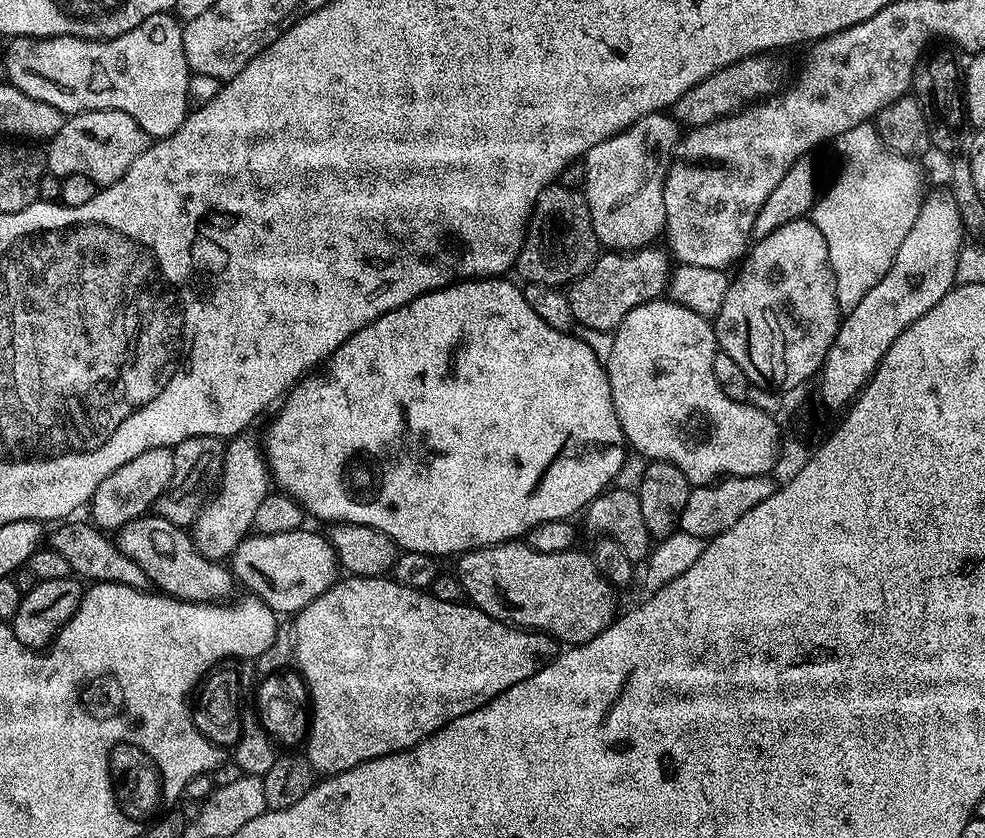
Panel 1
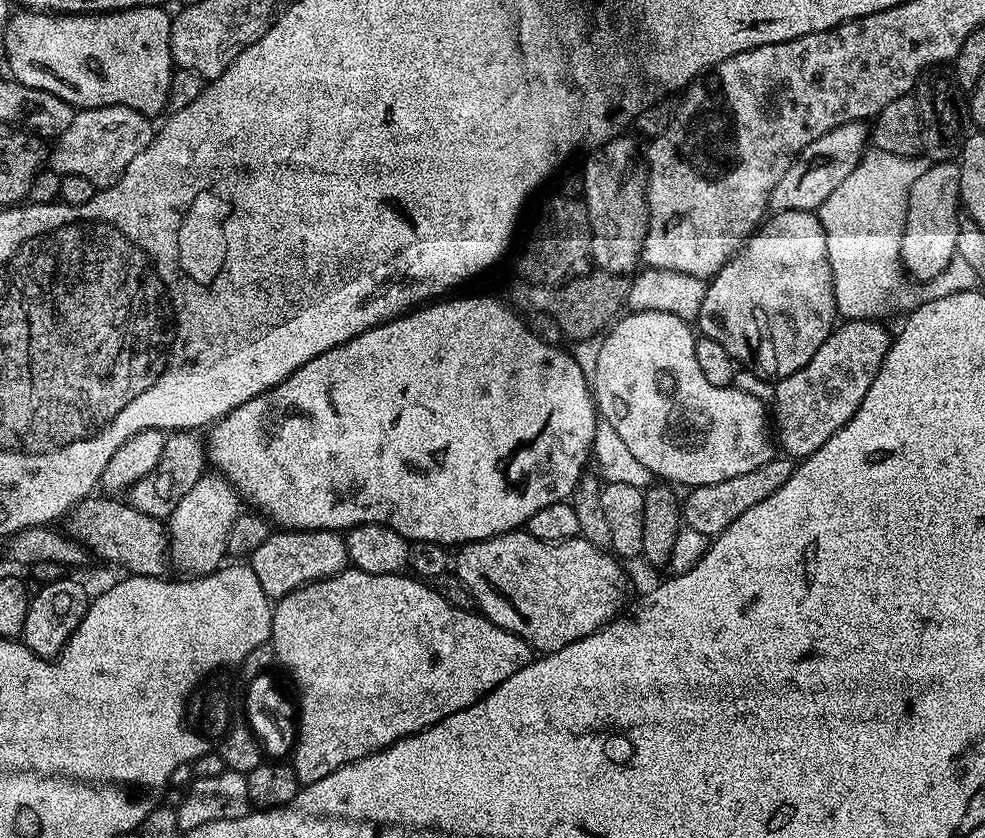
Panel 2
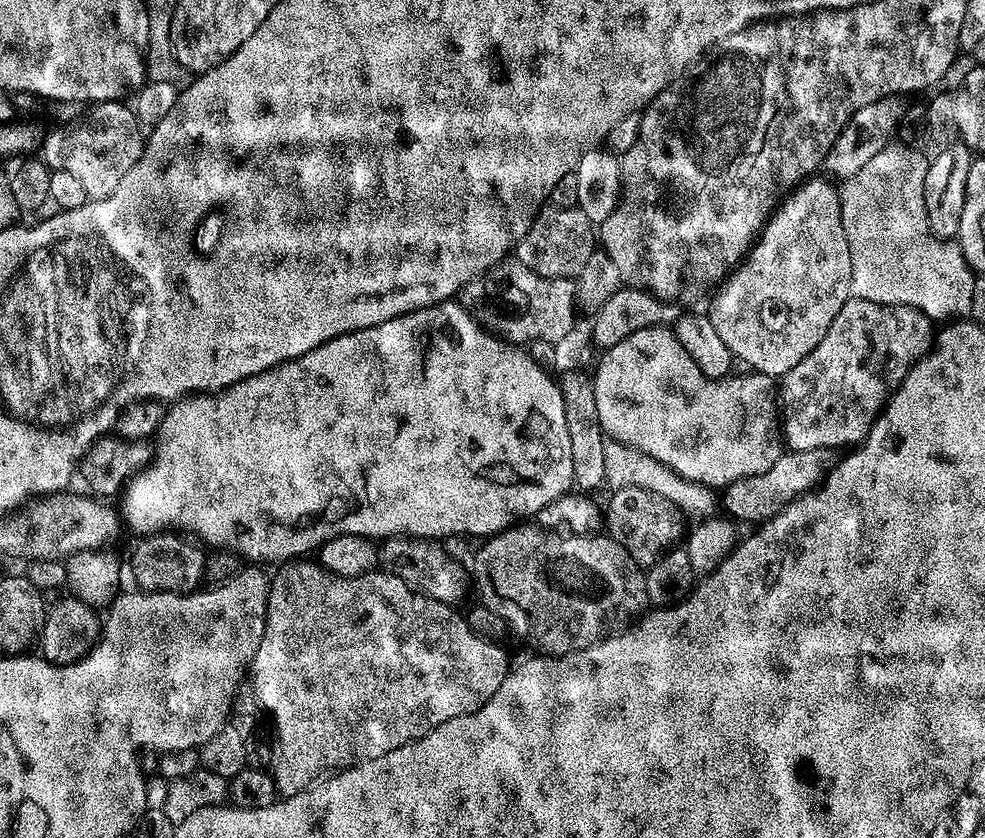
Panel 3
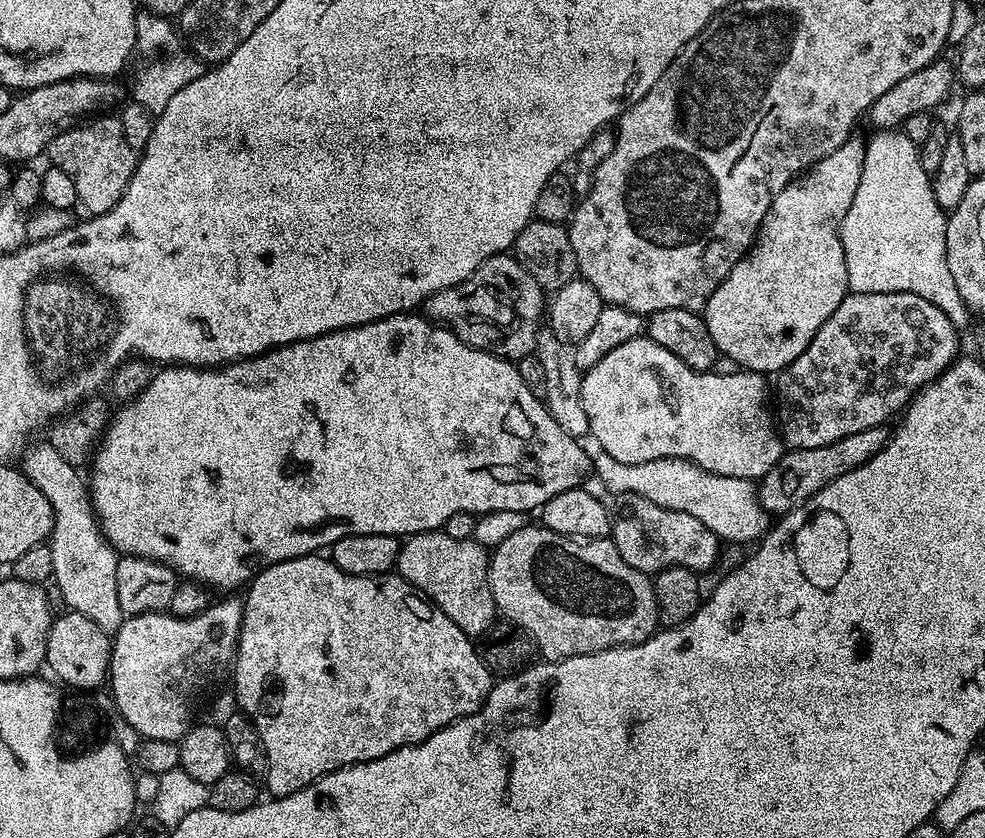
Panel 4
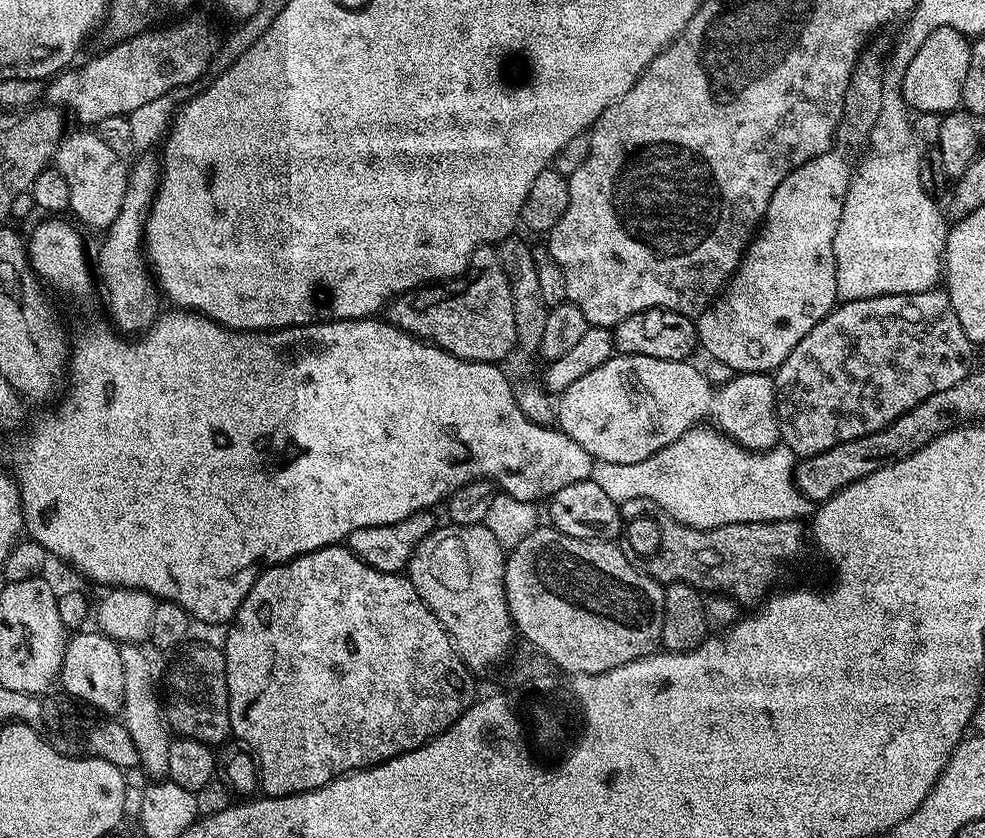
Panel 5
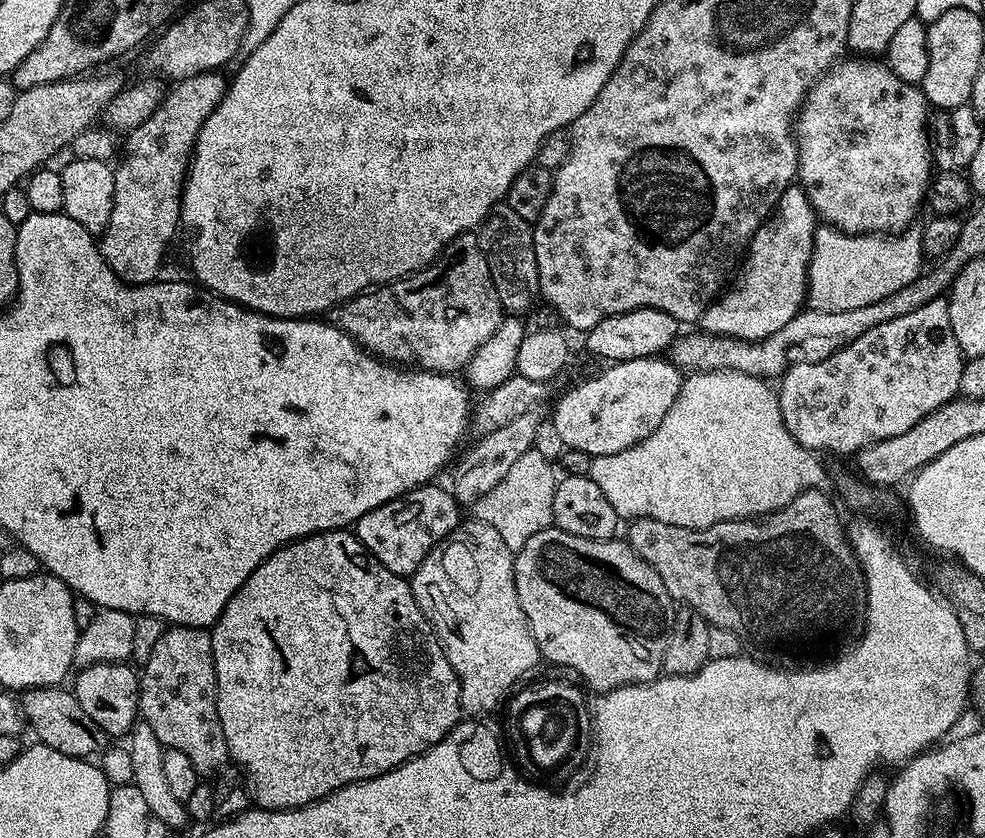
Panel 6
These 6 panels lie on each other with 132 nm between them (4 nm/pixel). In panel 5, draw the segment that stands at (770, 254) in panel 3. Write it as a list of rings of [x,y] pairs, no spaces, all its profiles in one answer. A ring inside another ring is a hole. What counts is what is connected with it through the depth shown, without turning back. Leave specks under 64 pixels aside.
[[[865,47],[856,59],[850,82],[846,86],[844,116],[836,127],[835,146],[813,160],[807,160],[802,166],[786,174],[786,178],[782,178],[778,190],[774,190],[774,198],[770,198],[770,206],[763,221],[752,243],[741,256],[731,280],[710,307],[695,317],[699,347],[705,348],[712,360],[730,366],[733,373],[775,373],[780,364],[790,358],[790,350],[794,350],[794,346],[798,346],[798,342],[802,342],[802,338],[806,338],[806,334],[810,334],[810,330],[814,330],[818,322],[826,319],[838,303],[834,234],[838,234],[842,206],[854,175],[854,160],[852,164],[851,158],[840,148],[865,147],[874,130],[874,122],[878,122],[878,113],[882,111],[882,78],[886,52],[872,47]]]

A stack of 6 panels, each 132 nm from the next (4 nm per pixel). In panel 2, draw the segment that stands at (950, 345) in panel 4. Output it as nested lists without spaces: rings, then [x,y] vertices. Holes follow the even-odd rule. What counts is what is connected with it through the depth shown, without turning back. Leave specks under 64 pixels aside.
[[[879,319],[871,320],[844,320],[839,326],[833,327],[832,333],[818,346],[818,354],[802,366],[794,374],[786,378],[776,380],[776,393],[770,400],[770,412],[774,417],[774,432],[778,437],[778,444],[785,448],[787,455],[792,458],[803,458],[814,454],[822,442],[829,440],[838,430],[846,426],[854,418],[858,406],[862,406],[862,398],[866,398],[866,390],[874,382],[878,370],[888,353],[890,335],[886,329],[880,325]]]

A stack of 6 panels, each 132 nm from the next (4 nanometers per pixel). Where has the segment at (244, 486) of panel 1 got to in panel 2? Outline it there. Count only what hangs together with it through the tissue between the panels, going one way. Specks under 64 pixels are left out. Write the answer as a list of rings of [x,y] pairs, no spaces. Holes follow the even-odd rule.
[[[206,474],[198,478],[198,482],[194,482],[194,490],[189,490],[166,518],[171,563],[184,571],[181,573],[193,577],[208,576],[216,571],[228,556],[230,532],[240,515],[240,497],[219,475]]]

